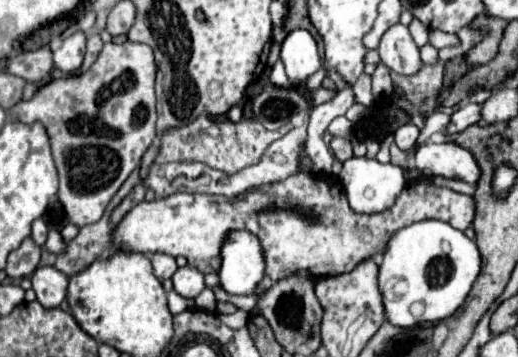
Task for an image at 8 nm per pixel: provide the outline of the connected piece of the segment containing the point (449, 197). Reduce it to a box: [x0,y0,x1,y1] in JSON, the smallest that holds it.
[113,172,475,282]

